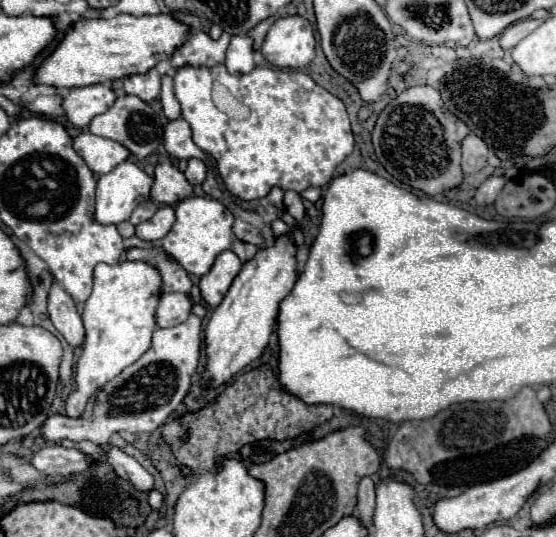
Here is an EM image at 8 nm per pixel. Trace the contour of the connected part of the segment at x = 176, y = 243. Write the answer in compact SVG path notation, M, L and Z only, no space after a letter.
M188 197L188 199L182 199L178 205L176 205L176 221L170 229L170 233L160 239L160 241L146 242L139 239L136 235L125 239L124 247L126 249L132 247L139 248L160 248L164 251L168 251L188 273L194 273L198 277L202 277L204 273L210 271L216 255L220 255L222 251L230 249L232 245L232 223L234 223L234 217L232 213L226 209L224 203L216 201L216 199L210 199L210 197Z

